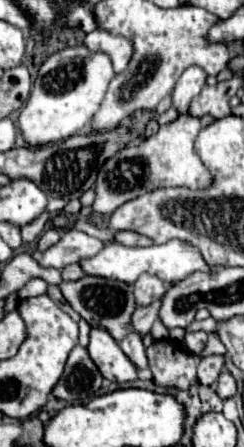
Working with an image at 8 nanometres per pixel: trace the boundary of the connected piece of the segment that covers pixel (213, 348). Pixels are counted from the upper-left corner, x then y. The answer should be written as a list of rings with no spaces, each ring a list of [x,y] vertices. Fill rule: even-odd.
[[[216,333],[208,335],[206,347],[202,349],[202,353],[198,353],[198,357],[208,357],[208,355],[226,355],[226,349],[224,349],[224,345],[220,343],[220,339],[216,337]]]

